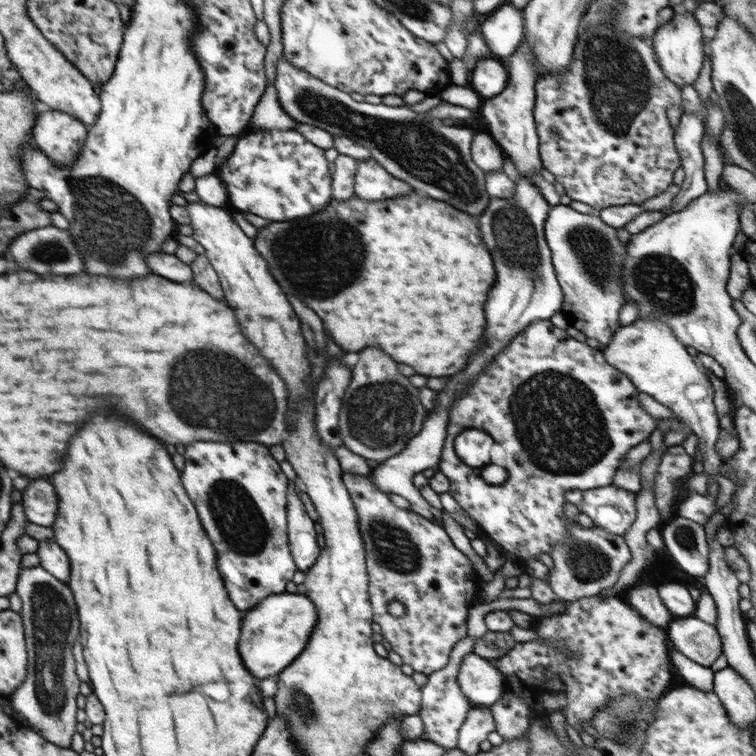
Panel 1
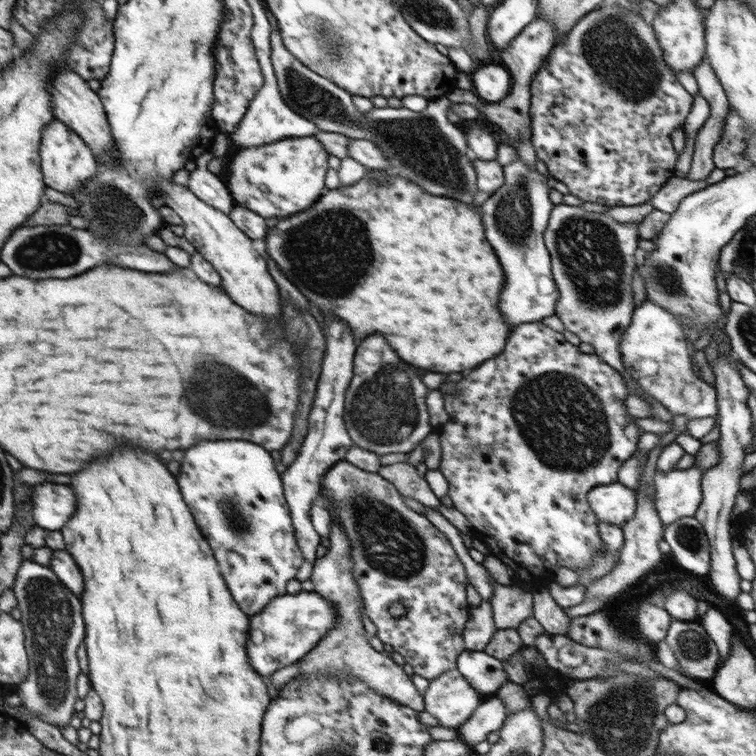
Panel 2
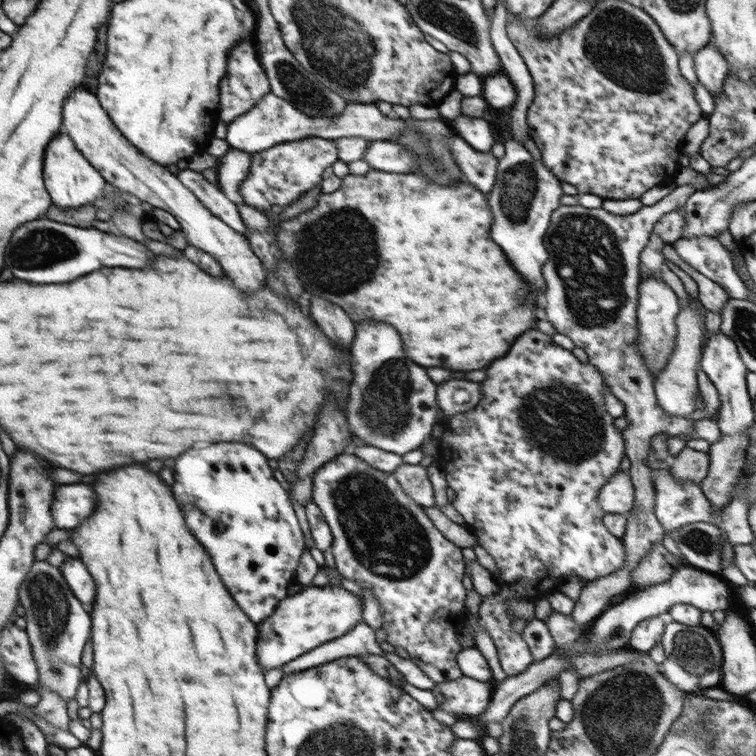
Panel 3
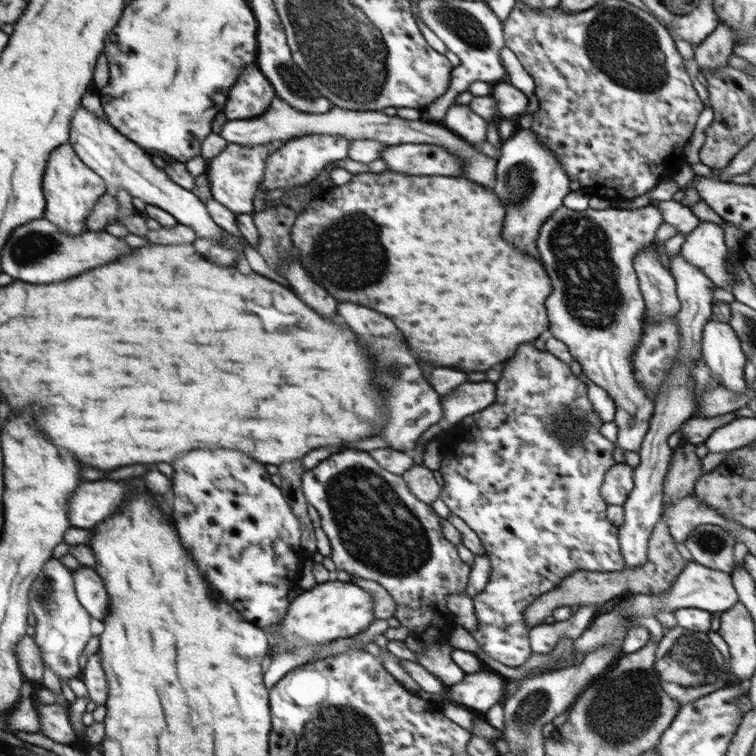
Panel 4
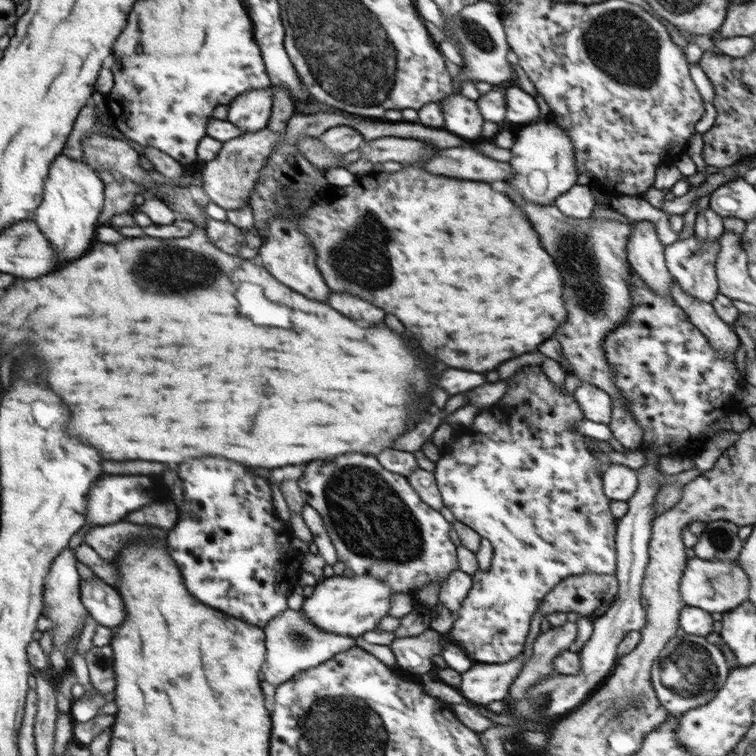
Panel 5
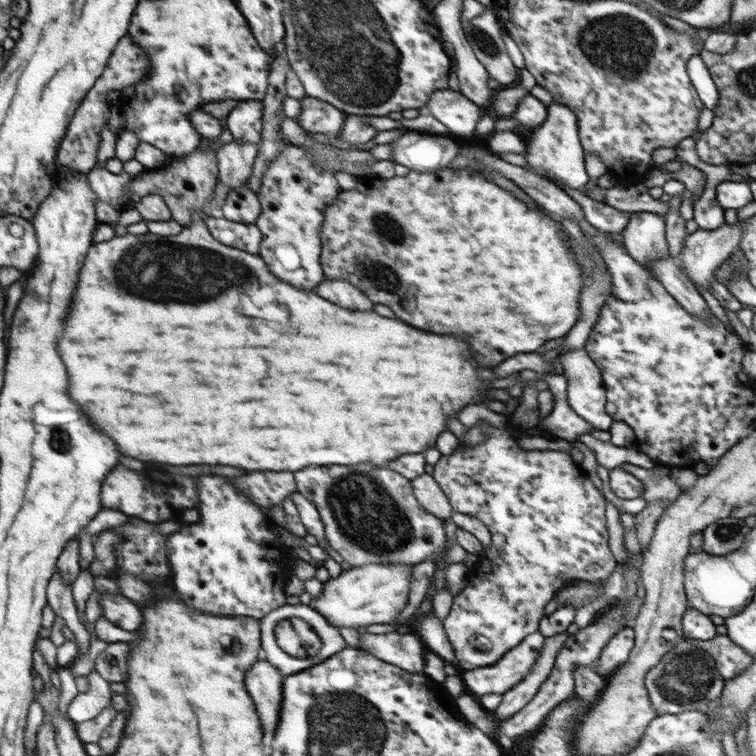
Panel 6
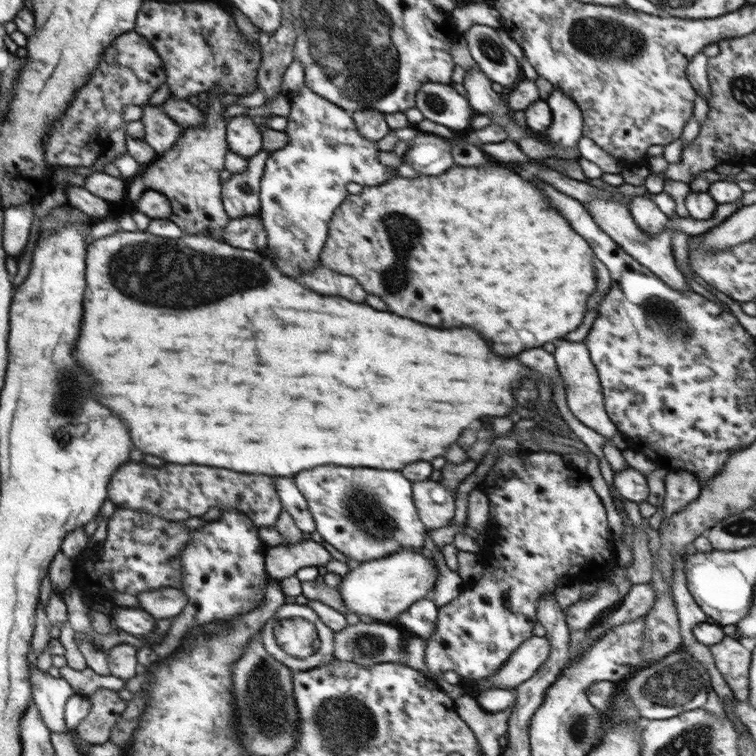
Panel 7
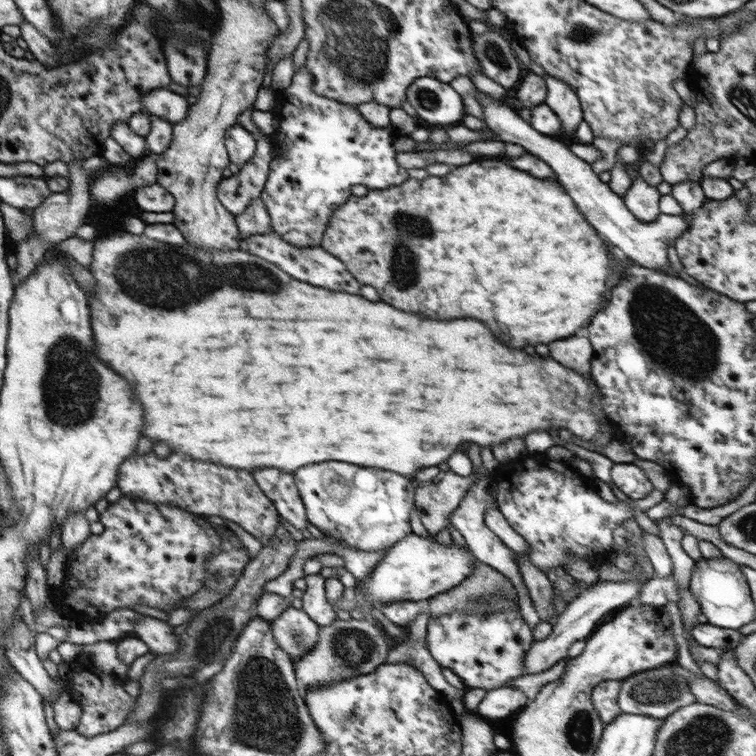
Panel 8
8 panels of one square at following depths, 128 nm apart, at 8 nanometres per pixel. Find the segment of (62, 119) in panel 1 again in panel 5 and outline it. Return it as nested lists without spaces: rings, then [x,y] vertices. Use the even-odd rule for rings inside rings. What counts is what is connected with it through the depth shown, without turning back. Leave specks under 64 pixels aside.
[[[62,152],[51,162],[43,189],[42,206],[38,206],[32,220],[59,254],[59,266],[66,266],[84,256],[96,242],[97,218],[103,209],[105,185],[85,162],[68,158]]]

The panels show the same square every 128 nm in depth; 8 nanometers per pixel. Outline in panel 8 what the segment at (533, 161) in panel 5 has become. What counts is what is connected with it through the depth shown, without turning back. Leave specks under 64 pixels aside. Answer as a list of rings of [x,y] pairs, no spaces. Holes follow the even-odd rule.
[[[544,75],[547,87],[545,103],[558,114],[562,130],[574,134],[578,124],[583,121],[583,110],[574,89],[556,75]]]

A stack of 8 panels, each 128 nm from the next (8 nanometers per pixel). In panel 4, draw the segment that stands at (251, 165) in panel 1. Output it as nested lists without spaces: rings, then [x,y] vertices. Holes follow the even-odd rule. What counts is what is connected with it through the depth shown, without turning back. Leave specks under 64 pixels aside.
[[[311,134],[285,141],[267,156],[264,176],[256,192],[257,198],[266,198],[266,193],[276,188],[292,189],[294,186],[309,184],[327,164],[346,158],[351,142],[348,138],[331,134]]]

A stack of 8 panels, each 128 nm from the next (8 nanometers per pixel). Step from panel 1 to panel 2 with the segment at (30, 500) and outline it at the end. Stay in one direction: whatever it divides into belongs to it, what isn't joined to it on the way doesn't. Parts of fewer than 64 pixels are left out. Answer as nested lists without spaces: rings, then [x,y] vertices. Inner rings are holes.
[[[40,483],[34,486],[31,496],[31,515],[36,526],[48,531],[59,531],[69,521],[76,500],[73,490],[62,484]]]

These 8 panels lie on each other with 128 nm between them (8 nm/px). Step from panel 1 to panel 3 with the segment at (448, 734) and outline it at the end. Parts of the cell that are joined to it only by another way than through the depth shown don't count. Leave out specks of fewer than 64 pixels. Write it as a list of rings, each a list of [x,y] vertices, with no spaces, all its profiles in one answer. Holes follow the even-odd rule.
[[[462,675],[456,680],[437,683],[431,691],[440,710],[458,719],[475,719],[489,707],[494,686],[491,683],[479,684]]]

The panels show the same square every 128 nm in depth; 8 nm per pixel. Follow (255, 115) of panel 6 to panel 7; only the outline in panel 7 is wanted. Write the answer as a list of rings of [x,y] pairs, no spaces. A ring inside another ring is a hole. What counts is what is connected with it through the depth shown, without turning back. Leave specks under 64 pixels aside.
[[[249,115],[231,117],[227,122],[227,137],[229,150],[244,158],[258,154],[262,148],[262,135],[255,124],[257,118]]]

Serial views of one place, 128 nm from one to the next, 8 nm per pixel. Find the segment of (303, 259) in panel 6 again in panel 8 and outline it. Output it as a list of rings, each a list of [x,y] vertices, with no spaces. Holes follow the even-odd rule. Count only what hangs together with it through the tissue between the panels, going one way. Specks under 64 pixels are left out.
[[[301,66],[293,74],[290,86],[278,94],[275,114],[279,126],[270,136],[273,157],[260,196],[271,220],[271,230],[286,242],[302,249],[319,246],[330,217],[343,202],[347,202],[355,184],[366,186],[369,190],[382,190],[389,186],[401,185],[409,178],[407,169],[397,163],[397,152],[392,147],[392,141],[398,134],[391,126],[372,126],[358,112],[356,105],[317,95],[310,88],[311,82],[308,69]]]

